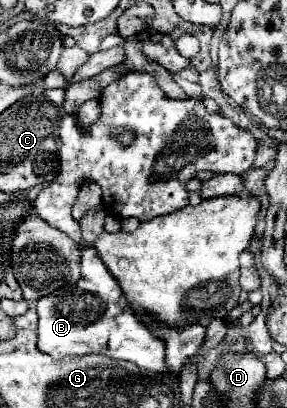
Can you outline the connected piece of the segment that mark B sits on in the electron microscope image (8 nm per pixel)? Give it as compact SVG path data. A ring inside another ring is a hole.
M94 246L82 248L82 278L76 284L58 288L38 300L38 350L62 360L66 356L104 354L116 360L128 360L142 370L168 372L164 362L164 342L142 326L126 302L116 278L102 266Z

